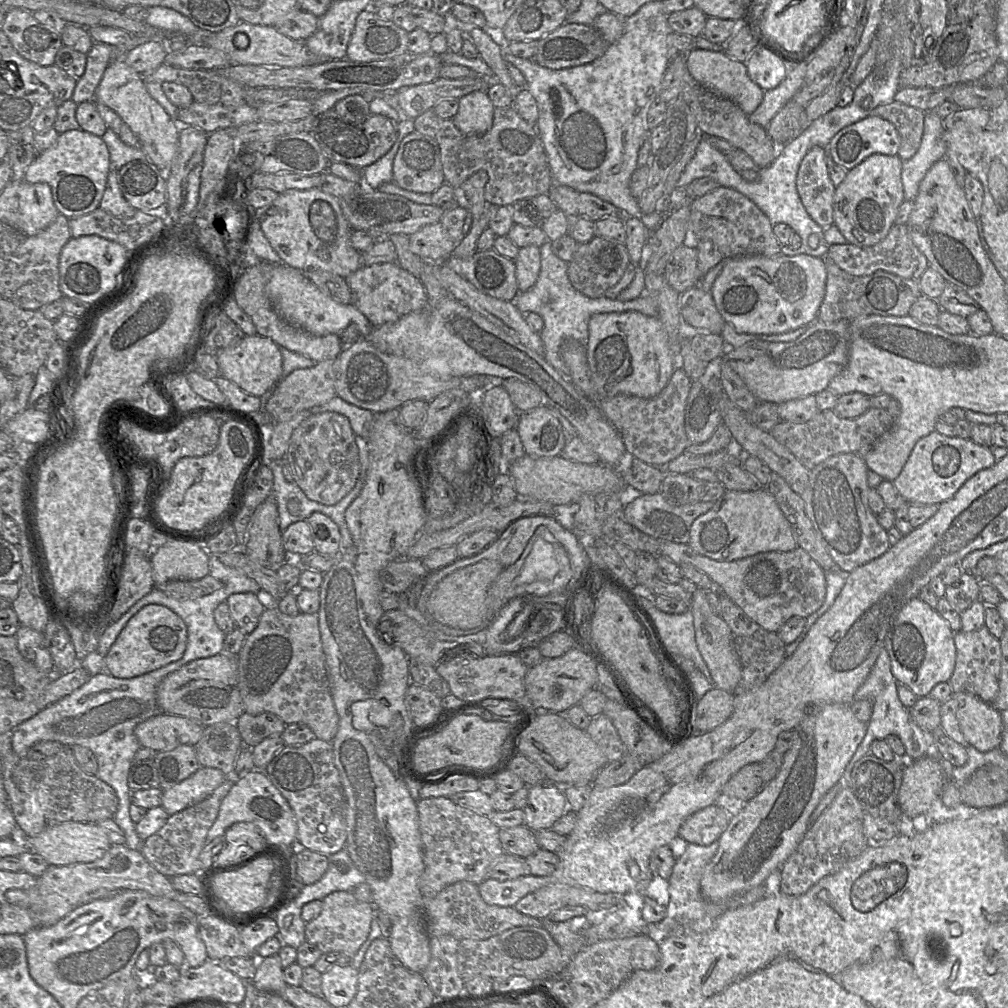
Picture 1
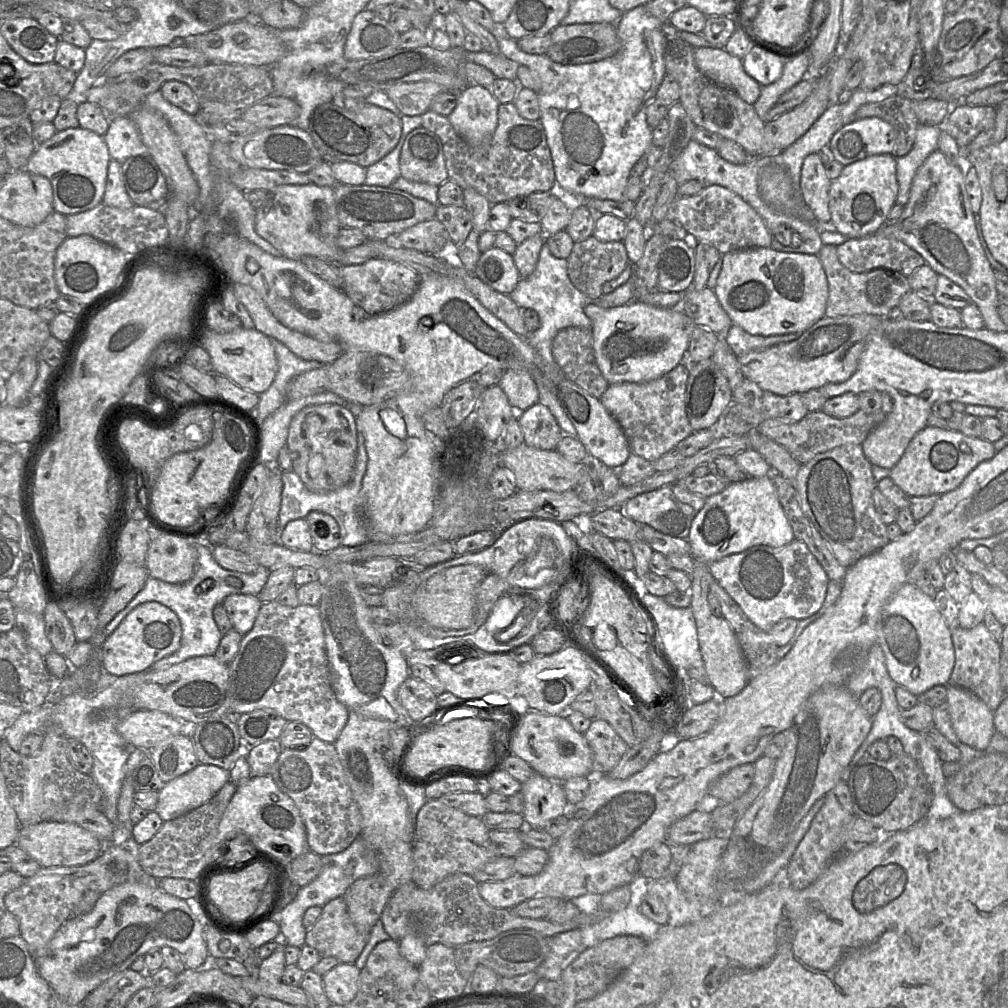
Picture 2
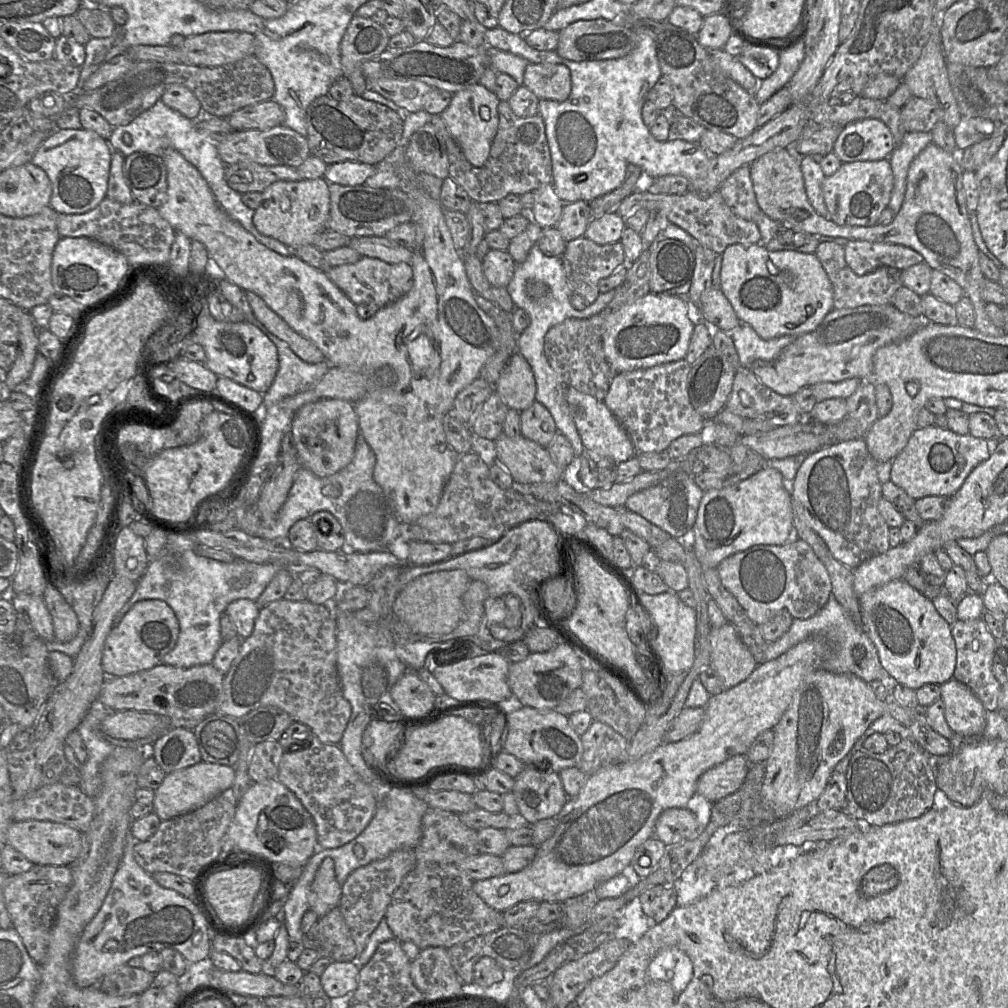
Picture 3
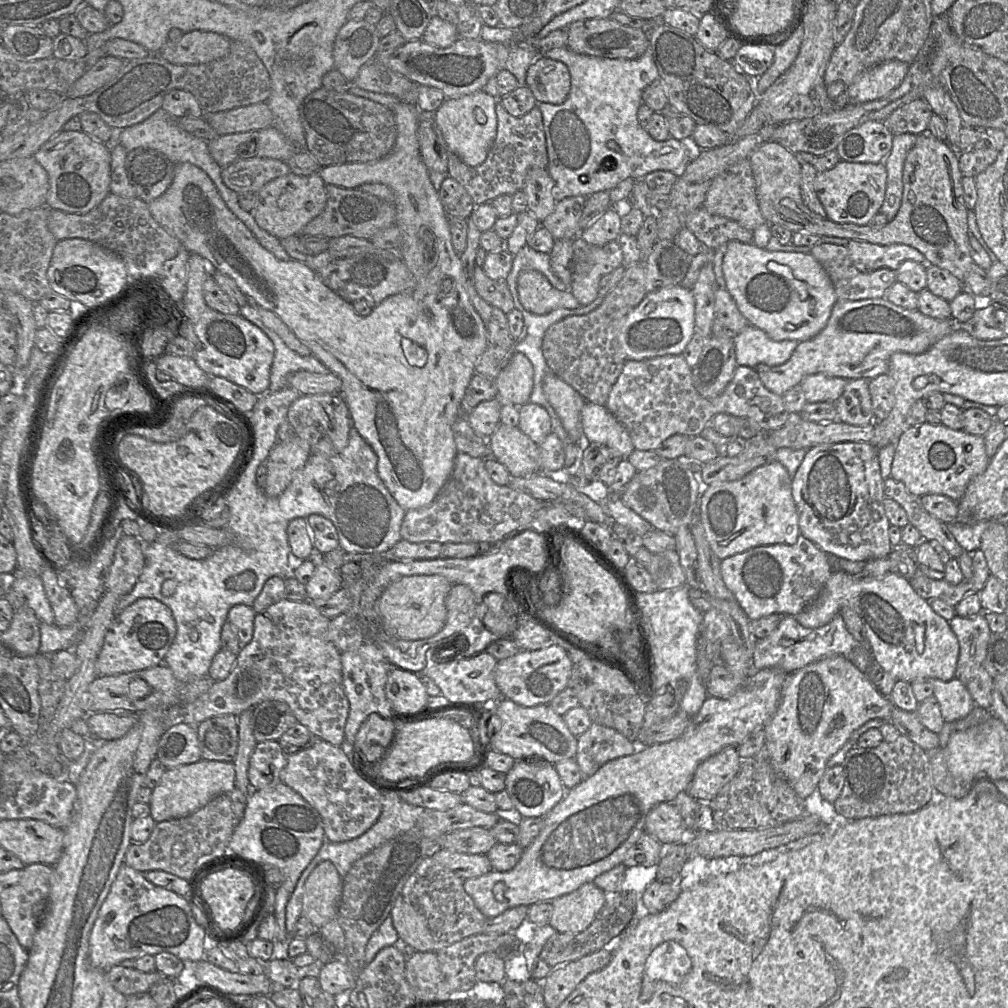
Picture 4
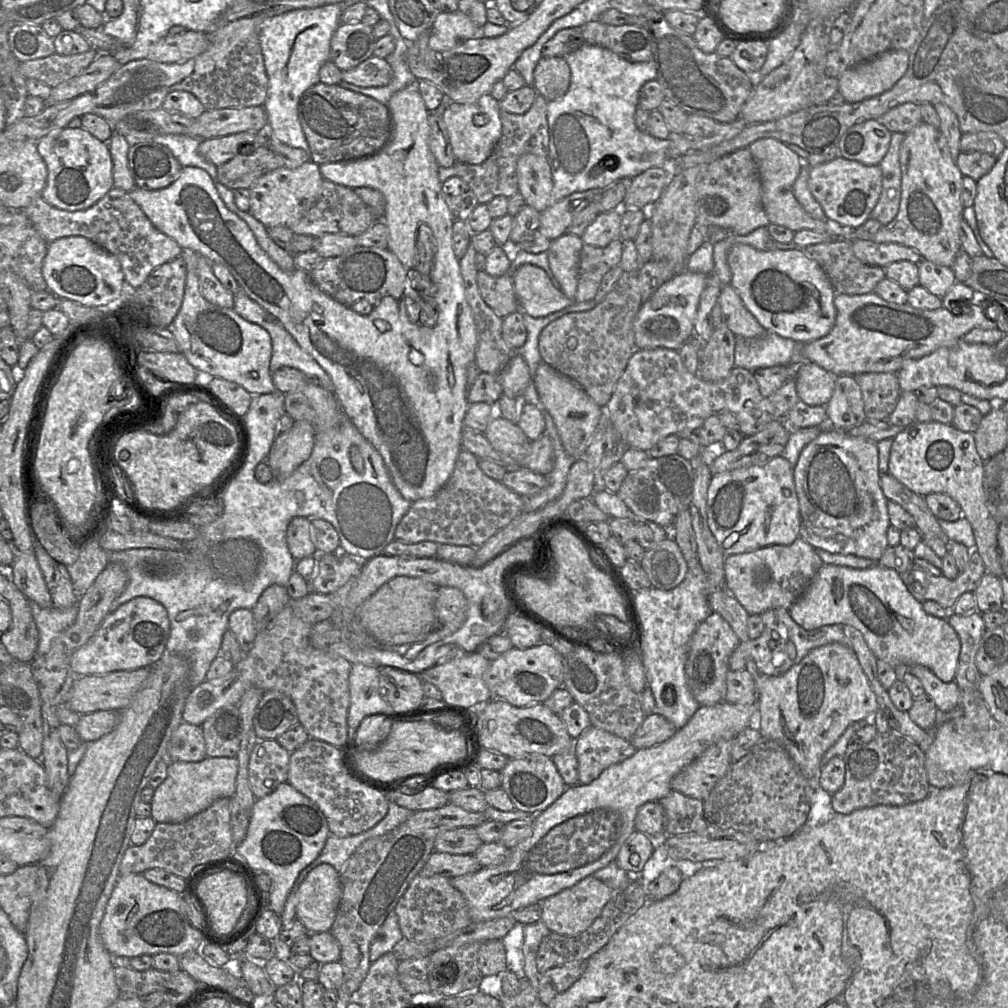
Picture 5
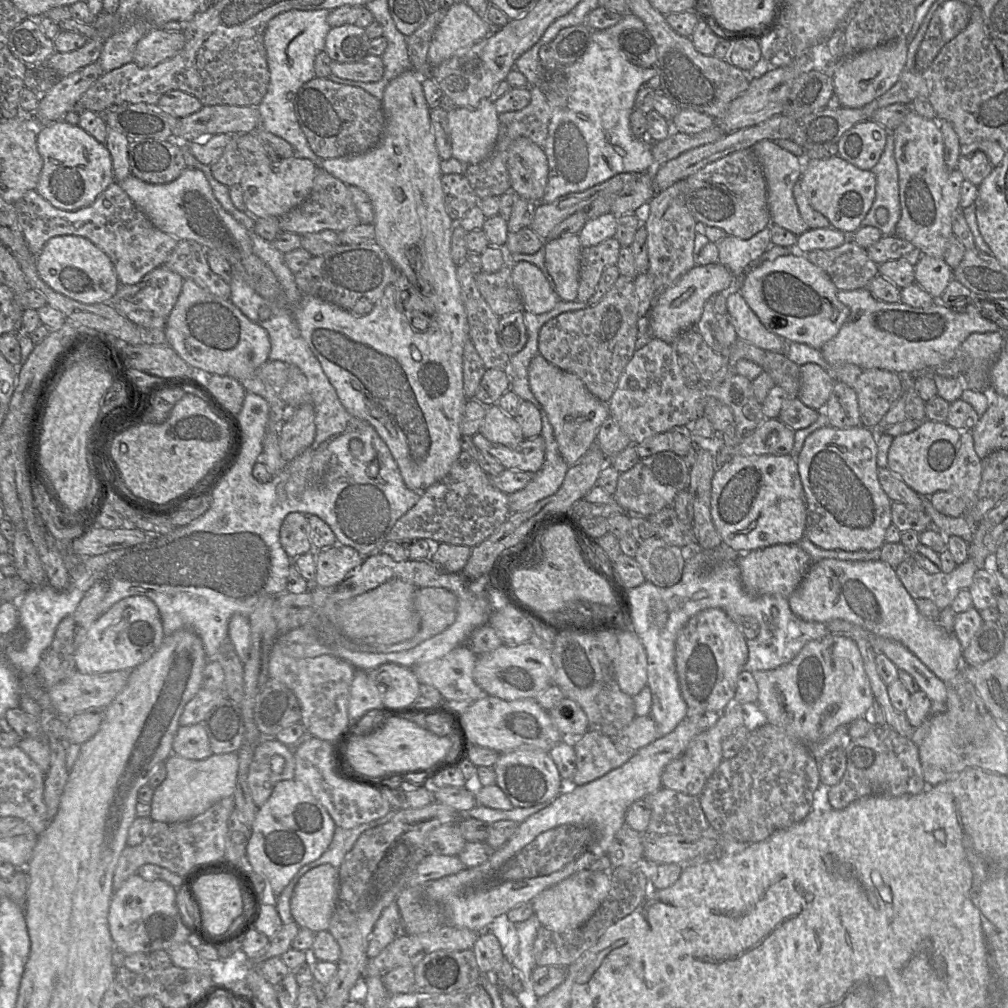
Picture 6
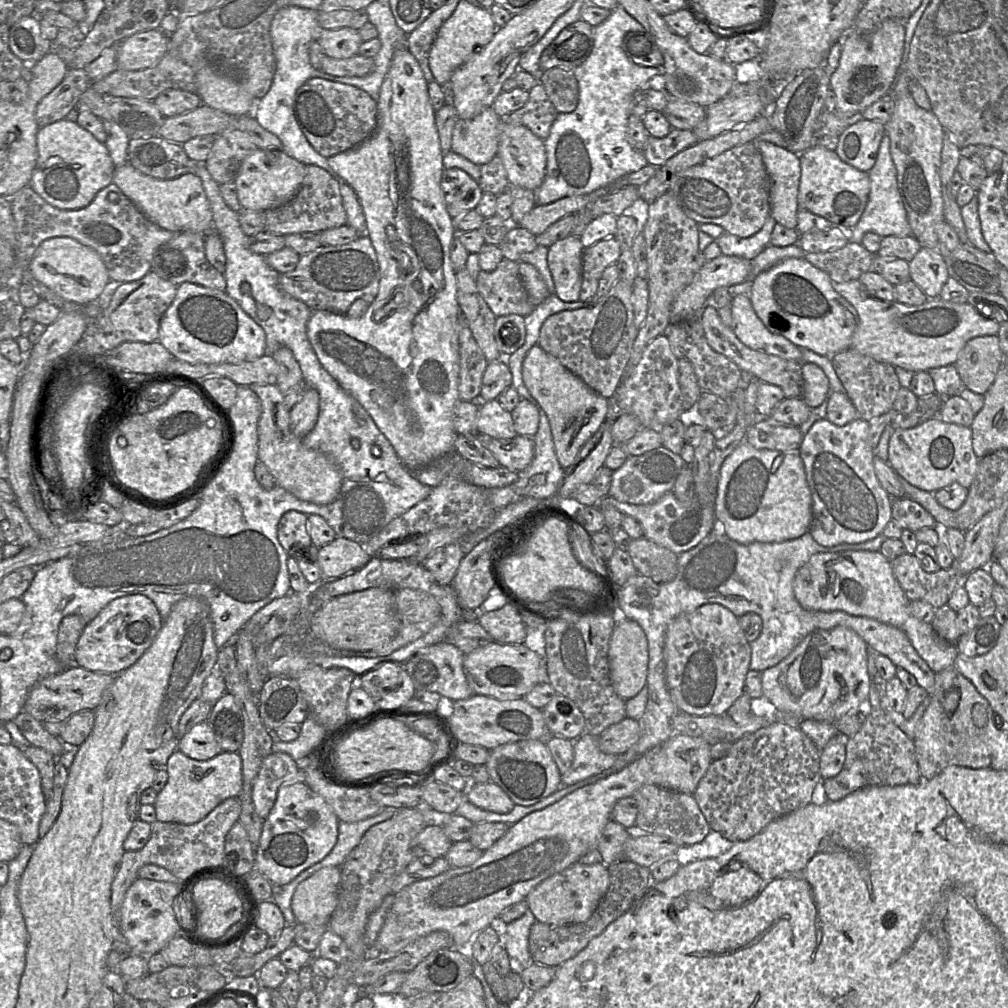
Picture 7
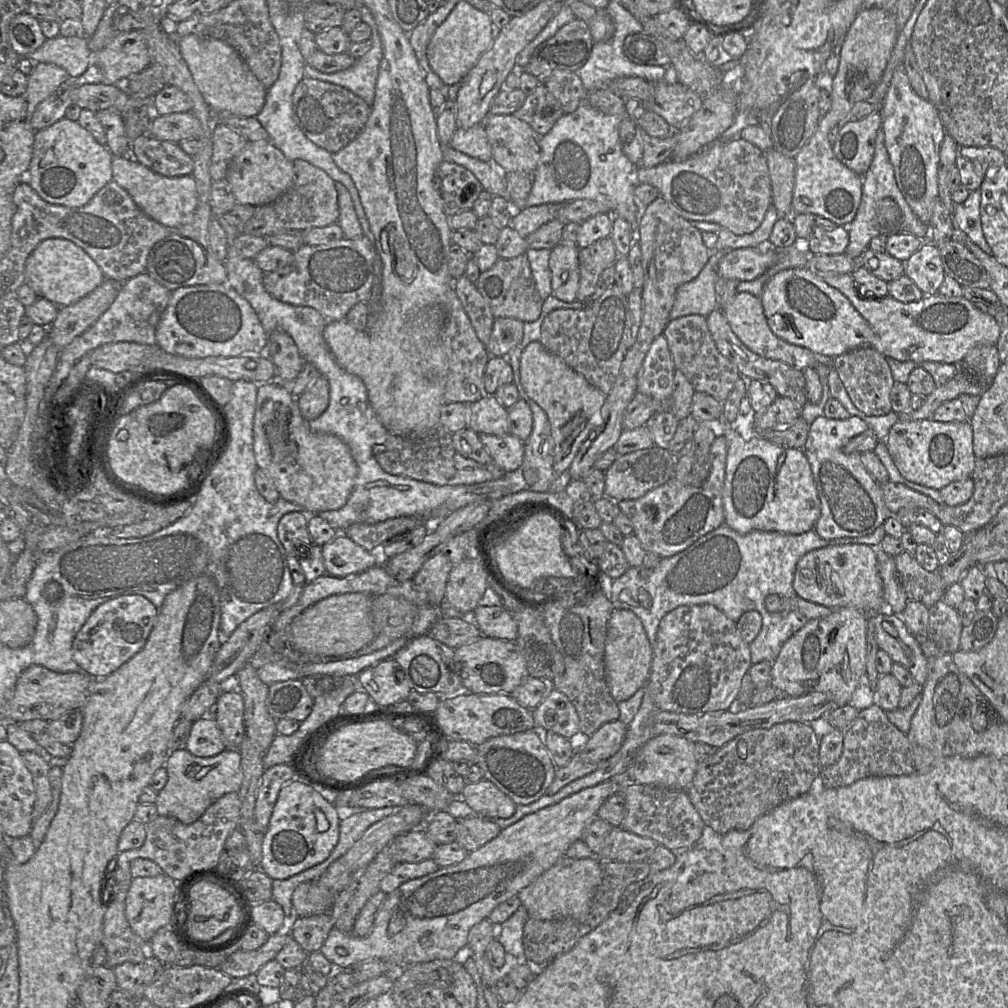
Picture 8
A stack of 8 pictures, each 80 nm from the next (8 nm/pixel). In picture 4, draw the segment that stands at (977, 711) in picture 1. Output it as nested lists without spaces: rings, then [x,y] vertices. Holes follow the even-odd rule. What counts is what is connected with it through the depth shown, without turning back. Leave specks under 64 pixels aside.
[[[932,678],[928,681],[932,685],[933,696],[938,700],[945,722],[965,718],[976,706],[968,689],[957,678],[950,681]]]

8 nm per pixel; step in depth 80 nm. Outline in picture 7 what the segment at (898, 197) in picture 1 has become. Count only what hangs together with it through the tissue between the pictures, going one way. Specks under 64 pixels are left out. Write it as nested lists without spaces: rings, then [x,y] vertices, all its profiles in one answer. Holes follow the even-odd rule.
[[[813,145],[801,154],[801,177],[798,192],[798,210],[804,209],[830,221],[843,230],[853,229],[860,220],[868,202],[870,178],[843,162],[835,151],[822,145]]]

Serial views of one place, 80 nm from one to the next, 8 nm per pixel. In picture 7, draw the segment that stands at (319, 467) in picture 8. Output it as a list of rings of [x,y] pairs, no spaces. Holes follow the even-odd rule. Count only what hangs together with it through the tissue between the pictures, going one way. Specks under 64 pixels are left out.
[[[252,384],[249,388],[256,393],[262,405],[262,413],[258,422],[258,460],[267,467],[275,478],[276,484],[296,498],[318,505],[332,503],[338,497],[342,485],[342,476],[337,467],[323,453],[304,447],[302,439],[297,438],[291,432],[290,410],[284,404],[285,395],[276,384]]]

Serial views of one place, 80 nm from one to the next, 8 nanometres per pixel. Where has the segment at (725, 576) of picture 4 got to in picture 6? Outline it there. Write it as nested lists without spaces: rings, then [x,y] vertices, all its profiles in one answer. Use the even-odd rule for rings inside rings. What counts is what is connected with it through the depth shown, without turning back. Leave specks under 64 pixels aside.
[[[778,544],[741,553],[738,566],[744,590],[752,596],[779,595],[789,598],[812,564],[811,557],[796,544]]]

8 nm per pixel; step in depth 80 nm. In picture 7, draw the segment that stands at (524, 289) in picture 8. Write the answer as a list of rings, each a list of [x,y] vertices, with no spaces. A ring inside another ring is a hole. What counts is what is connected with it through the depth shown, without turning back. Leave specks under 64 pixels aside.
[[[503,259],[491,272],[480,271],[477,288],[496,317],[530,315],[535,307],[529,301],[519,274],[519,261]]]

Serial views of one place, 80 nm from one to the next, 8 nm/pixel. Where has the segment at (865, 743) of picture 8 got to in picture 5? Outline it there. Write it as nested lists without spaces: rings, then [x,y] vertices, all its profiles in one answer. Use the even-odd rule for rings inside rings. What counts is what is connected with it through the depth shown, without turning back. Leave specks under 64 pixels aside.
[[[890,731],[888,733],[877,733],[876,737],[866,744],[854,744],[850,743],[843,756],[845,763],[845,782],[842,788],[836,793],[832,794],[832,807],[838,814],[850,814],[855,810],[870,808],[877,805],[888,805],[888,806],[904,806],[910,803],[918,802],[925,799],[931,793],[931,785],[928,783],[927,772],[925,768],[925,754],[924,751],[919,747],[918,744],[908,739],[906,736],[899,732]]]

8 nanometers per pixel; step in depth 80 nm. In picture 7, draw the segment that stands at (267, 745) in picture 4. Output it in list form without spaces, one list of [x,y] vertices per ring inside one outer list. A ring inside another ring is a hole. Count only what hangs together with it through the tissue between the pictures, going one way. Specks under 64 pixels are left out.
[[[272,752],[262,761],[252,783],[252,802],[263,820],[274,806],[279,787],[300,778],[298,763],[283,752]]]

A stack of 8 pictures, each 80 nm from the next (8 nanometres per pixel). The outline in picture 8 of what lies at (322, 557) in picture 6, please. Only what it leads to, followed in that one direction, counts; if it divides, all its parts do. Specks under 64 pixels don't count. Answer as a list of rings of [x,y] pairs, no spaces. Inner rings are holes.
[[[344,533],[321,547],[326,574],[346,577],[364,572],[380,563],[378,553],[369,552]]]

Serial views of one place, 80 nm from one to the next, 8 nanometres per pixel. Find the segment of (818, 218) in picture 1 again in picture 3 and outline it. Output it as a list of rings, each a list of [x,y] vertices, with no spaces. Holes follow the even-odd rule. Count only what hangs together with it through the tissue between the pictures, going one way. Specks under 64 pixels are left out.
[[[804,156],[801,160],[800,168],[810,204],[820,216],[830,219],[822,192],[822,184],[825,180],[825,175],[820,164],[813,157]]]

